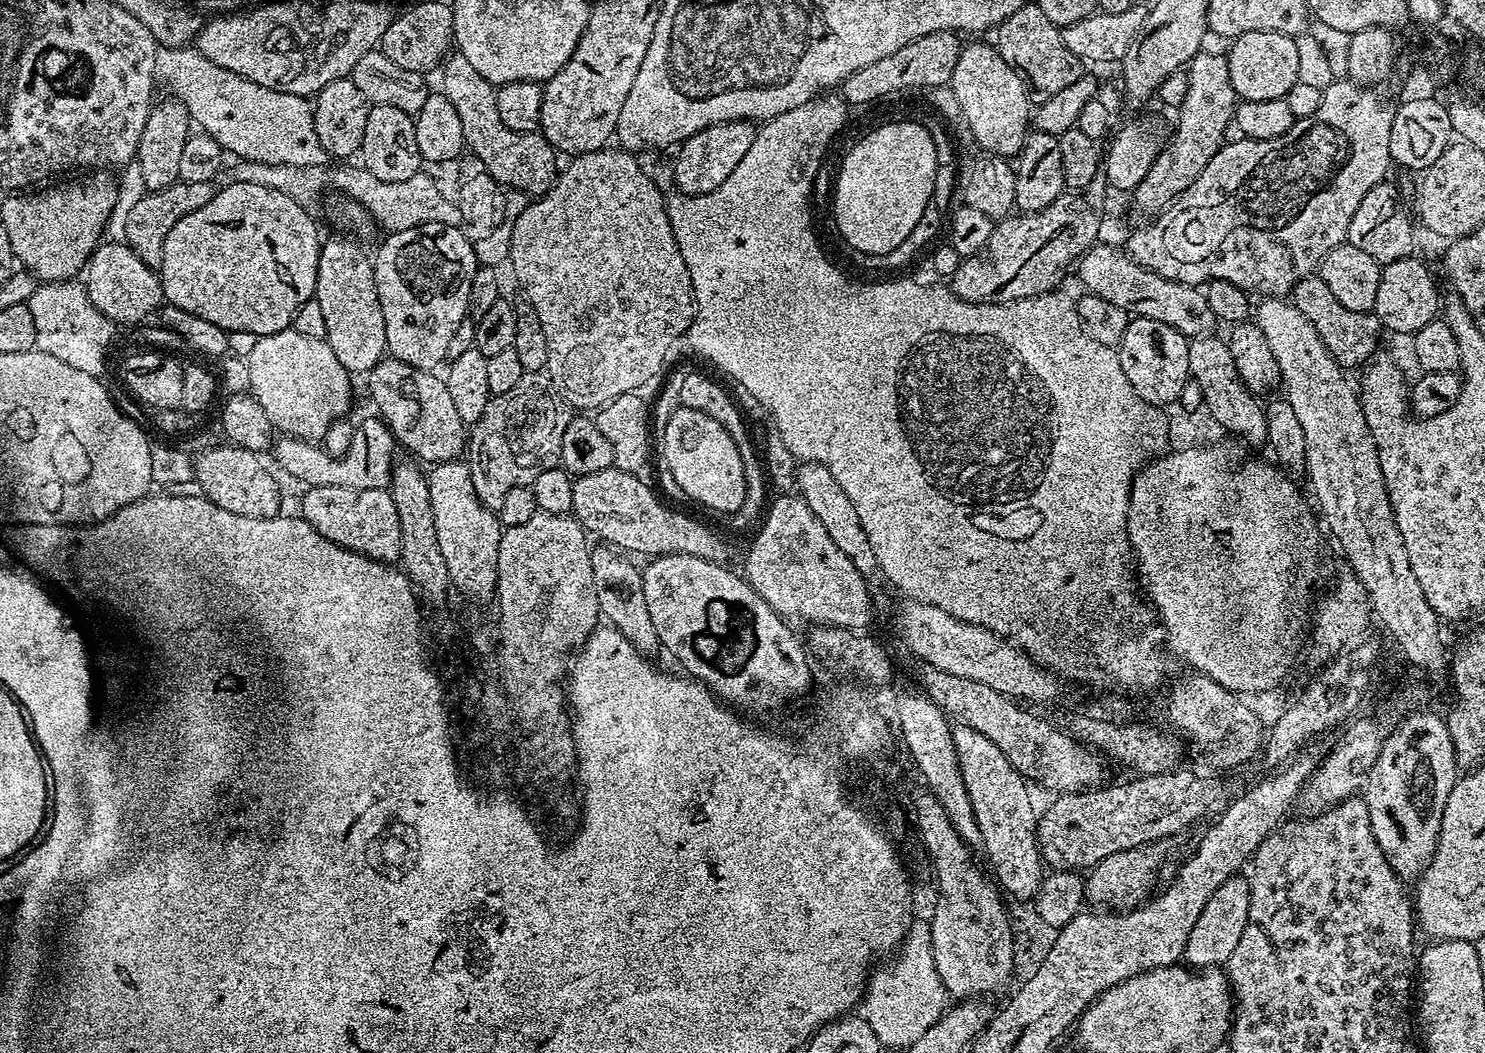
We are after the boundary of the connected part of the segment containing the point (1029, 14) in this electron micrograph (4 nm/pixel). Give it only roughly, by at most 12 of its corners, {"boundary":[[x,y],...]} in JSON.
{"boundary":[[1026,2],[996,25],[996,53],[1031,95],[1062,94],[1082,62]]}

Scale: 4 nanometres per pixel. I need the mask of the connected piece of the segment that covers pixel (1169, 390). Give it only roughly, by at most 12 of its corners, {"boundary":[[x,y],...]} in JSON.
{"boundary":[[1129,319],[1118,351],[1142,402],[1167,409],[1190,378],[1189,337]]}

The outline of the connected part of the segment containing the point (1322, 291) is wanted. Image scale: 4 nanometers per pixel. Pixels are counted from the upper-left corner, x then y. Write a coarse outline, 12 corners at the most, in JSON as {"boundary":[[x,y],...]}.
{"boundary":[[1319,275],[1295,285],[1292,303],[1346,370],[1376,353],[1384,329],[1354,312]]}

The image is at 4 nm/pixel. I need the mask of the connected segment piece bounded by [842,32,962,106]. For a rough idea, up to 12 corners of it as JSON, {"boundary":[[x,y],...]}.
{"boundary":[[935,32],[842,85],[849,105],[951,85],[962,47]]}

